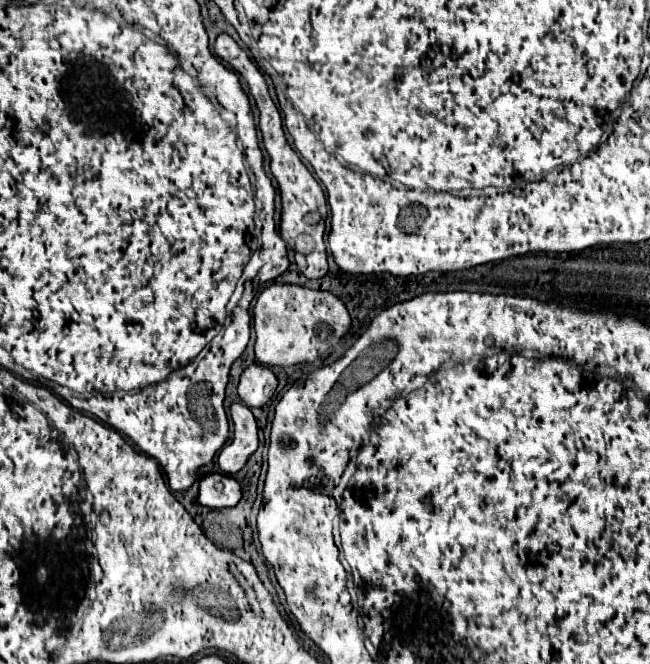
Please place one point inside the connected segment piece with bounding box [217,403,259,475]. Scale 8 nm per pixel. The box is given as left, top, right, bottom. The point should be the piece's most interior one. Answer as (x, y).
(244, 441)

